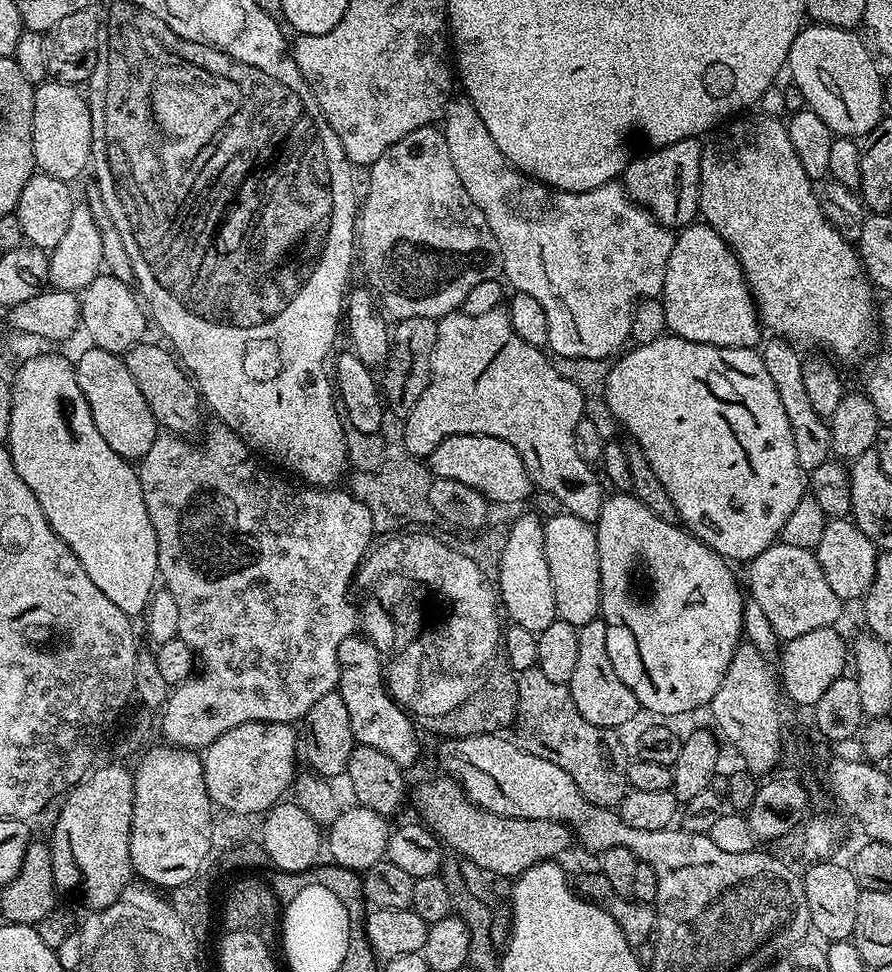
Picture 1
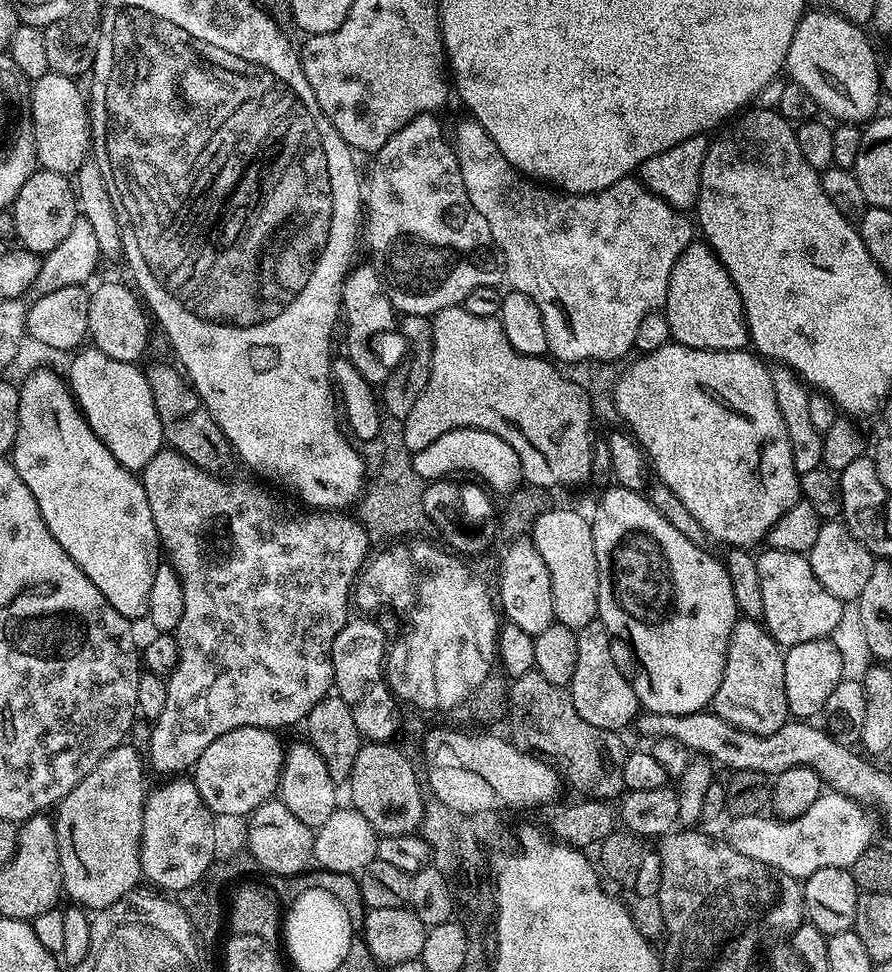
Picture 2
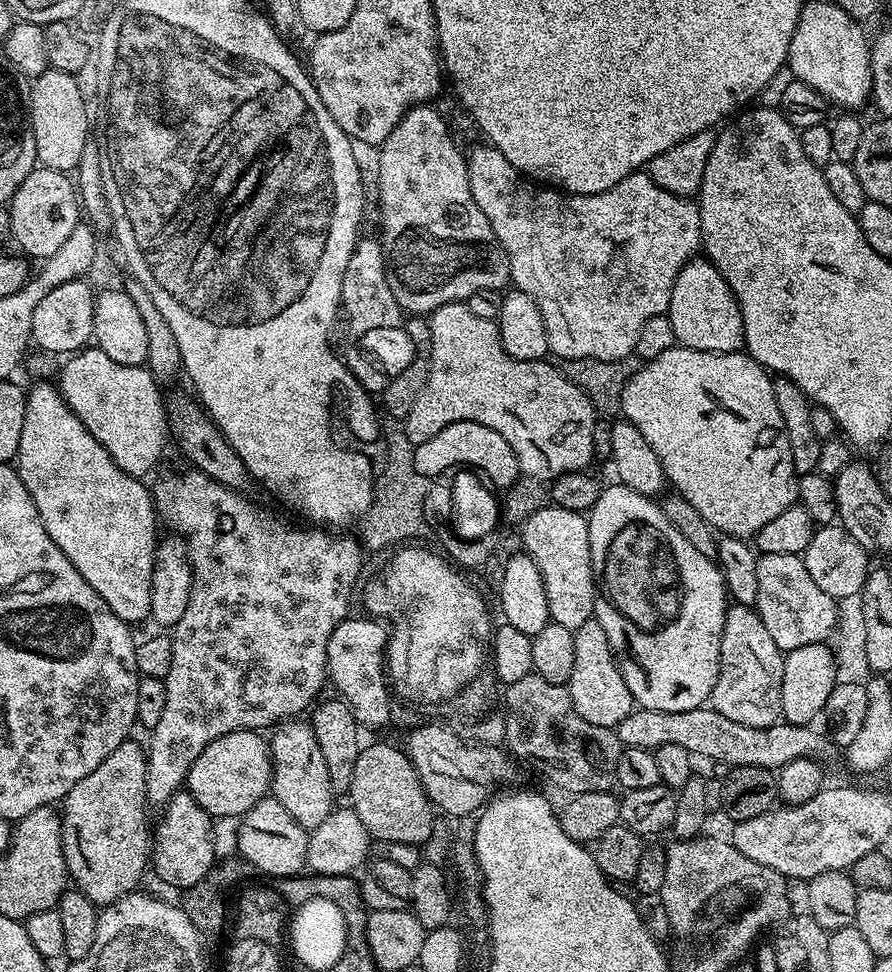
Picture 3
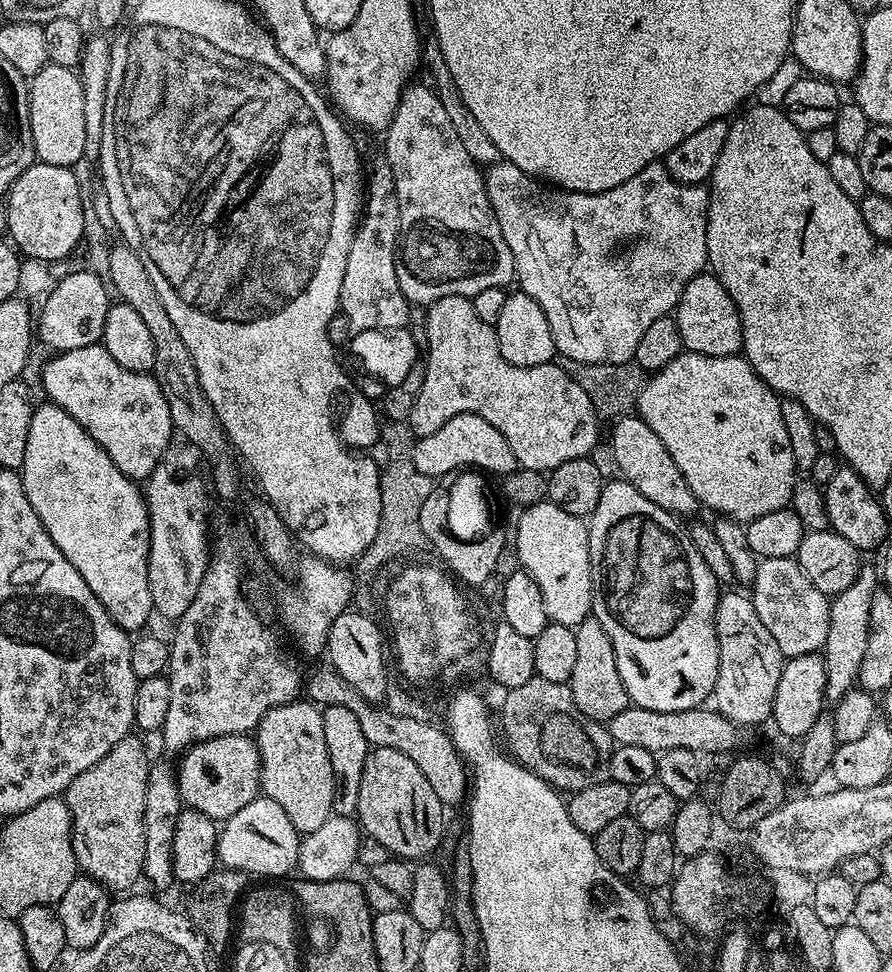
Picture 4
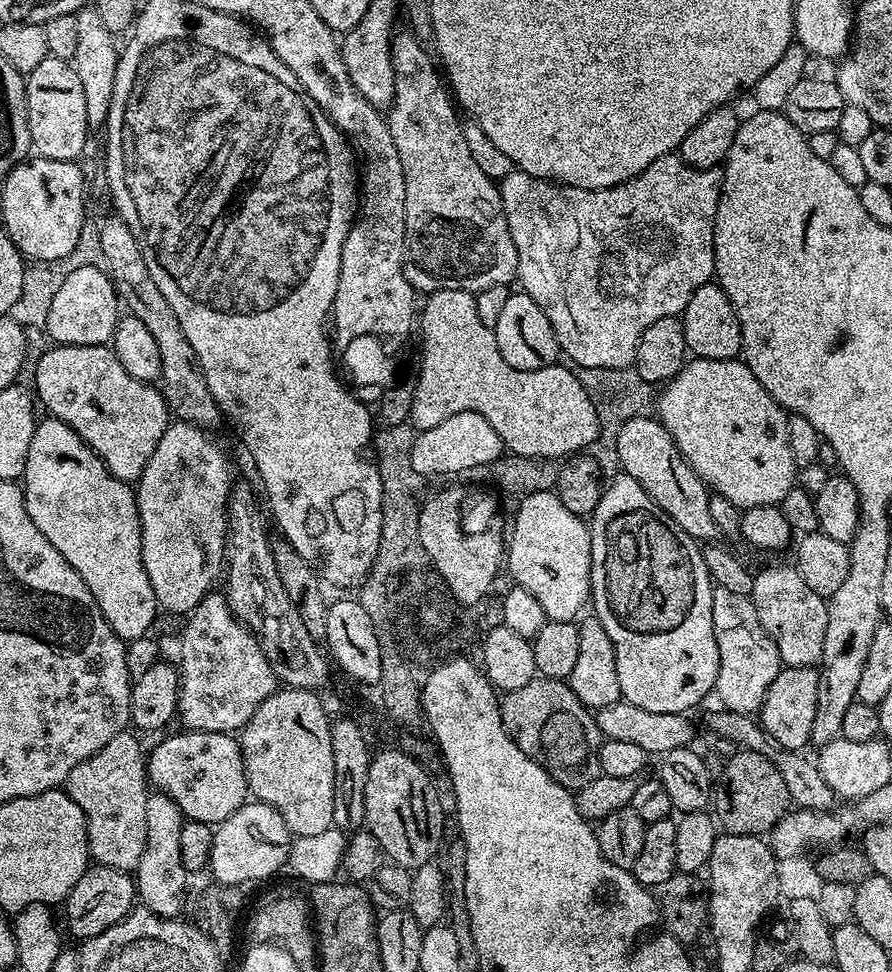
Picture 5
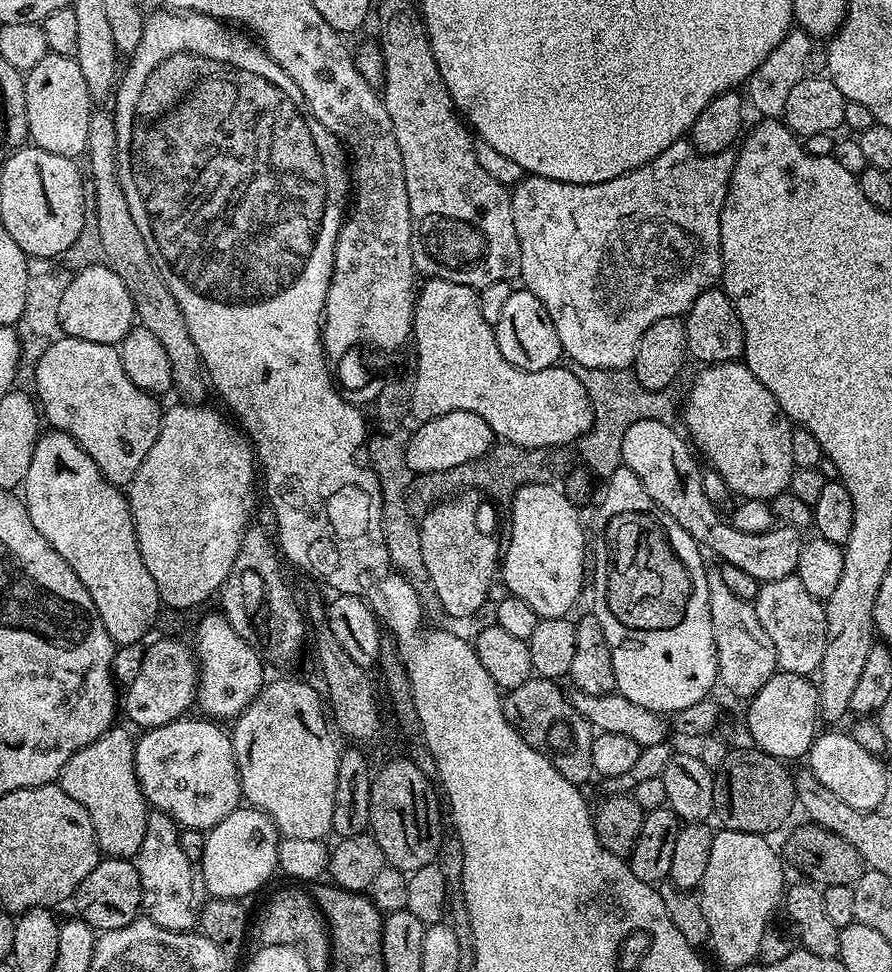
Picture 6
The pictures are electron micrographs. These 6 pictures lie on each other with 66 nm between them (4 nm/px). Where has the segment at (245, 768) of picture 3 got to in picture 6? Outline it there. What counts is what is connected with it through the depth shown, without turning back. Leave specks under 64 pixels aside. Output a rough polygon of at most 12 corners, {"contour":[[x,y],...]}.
{"contour":[[181,718],[136,740],[144,799],[207,833],[241,807],[231,735]]}

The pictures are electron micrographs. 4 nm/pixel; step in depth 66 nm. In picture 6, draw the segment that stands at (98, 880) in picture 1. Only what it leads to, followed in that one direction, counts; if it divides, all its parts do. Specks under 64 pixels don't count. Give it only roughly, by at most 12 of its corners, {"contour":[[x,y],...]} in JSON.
{"contour":[[113,726],[59,786],[82,802],[108,858],[135,857],[150,805],[136,740]]}

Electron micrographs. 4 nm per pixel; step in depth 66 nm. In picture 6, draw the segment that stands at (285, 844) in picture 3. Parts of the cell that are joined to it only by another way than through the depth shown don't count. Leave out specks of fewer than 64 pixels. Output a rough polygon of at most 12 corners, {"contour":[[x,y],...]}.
{"contour":[[259,808],[209,828],[209,897],[245,898],[277,875],[281,835]]}

